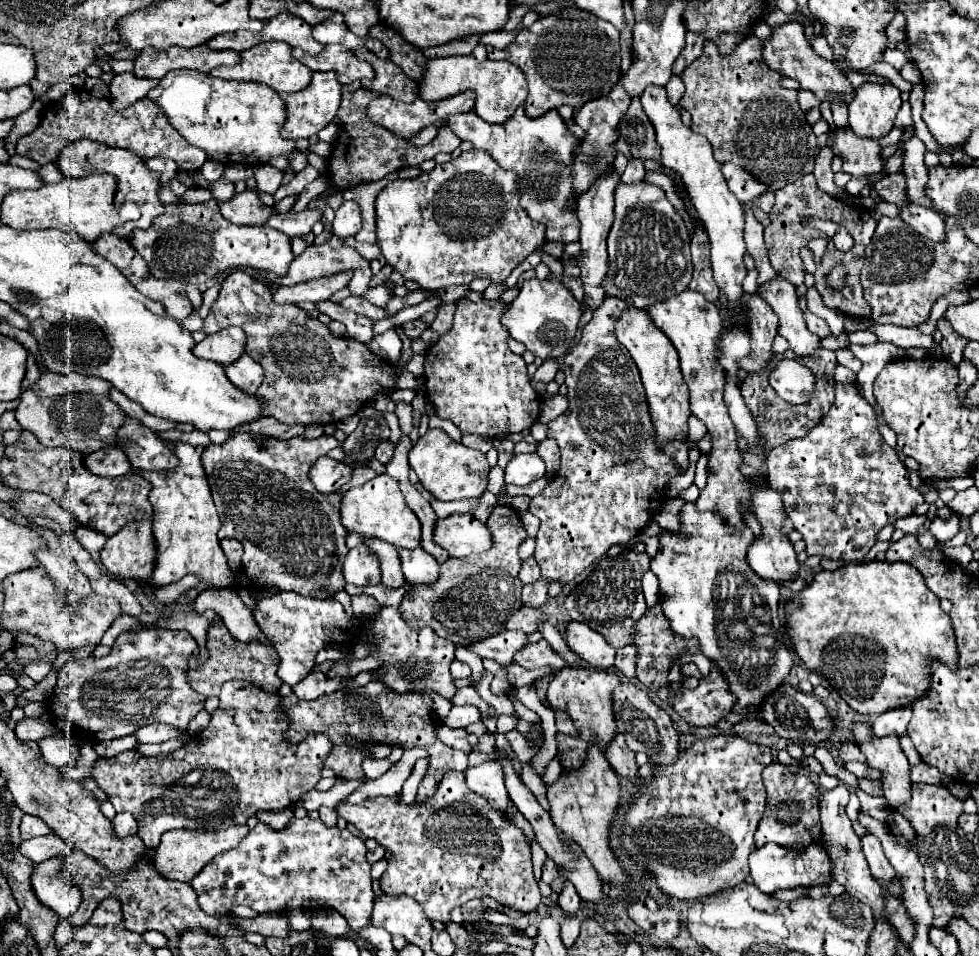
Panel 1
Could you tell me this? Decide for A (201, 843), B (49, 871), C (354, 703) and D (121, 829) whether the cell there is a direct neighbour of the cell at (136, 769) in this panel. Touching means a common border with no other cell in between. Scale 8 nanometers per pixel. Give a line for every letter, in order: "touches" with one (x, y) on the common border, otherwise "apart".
A: touches (196, 828)
B: apart
C: touches (306, 736)
D: touches (133, 816)

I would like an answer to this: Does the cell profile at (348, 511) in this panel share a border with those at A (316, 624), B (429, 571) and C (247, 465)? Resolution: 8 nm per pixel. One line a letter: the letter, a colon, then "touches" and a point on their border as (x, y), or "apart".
A: apart
B: touches (409, 548)
C: touches (340, 516)

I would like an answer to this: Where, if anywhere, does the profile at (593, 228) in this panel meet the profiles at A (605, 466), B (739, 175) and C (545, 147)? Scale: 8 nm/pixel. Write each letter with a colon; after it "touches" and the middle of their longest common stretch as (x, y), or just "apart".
A: touches (602, 304)
B: apart
C: touches (580, 224)

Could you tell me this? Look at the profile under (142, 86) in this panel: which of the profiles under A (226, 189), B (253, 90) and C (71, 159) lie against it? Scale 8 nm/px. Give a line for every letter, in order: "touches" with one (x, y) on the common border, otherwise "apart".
A: apart
B: touches (152, 88)
C: apart

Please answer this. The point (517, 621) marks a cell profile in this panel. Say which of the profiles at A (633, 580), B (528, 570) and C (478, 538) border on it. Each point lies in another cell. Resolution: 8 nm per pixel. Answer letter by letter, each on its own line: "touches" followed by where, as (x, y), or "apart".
A: apart
B: apart
C: apart

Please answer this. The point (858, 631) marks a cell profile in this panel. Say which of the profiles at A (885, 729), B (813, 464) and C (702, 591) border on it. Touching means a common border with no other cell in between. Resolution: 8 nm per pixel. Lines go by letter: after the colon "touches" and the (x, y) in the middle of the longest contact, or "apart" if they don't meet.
A: touches (893, 709)
B: touches (854, 561)
C: touches (789, 639)

